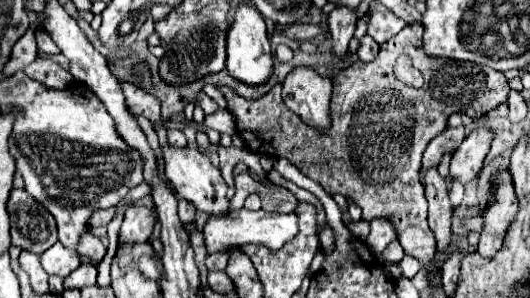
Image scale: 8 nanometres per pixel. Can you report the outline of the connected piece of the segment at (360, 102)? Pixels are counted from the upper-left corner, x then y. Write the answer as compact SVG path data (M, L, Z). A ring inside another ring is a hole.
M420 24L406 26L390 42L380 46L380 54L372 62L358 60L348 70L332 76L332 82L334 82L332 108L330 108L332 126L326 134L318 134L316 128L304 124L294 112L286 108L280 96L280 88L282 88L280 84L276 84L266 96L258 100L244 100L226 86L220 86L220 90L224 92L228 106L232 110L232 116L236 118L238 132L250 150L254 150L256 154L264 154L264 156L272 154L274 158L288 158L302 174L320 182L328 194L342 194L346 198L356 200L356 204L362 208L362 216L368 222L374 218L386 218L390 224L394 224L398 242L402 244L404 252L408 256L414 256L420 262L420 266L428 272L428 278L434 280L438 276L438 268L434 260L436 242L434 242L432 230L428 228L428 220L426 220L428 202L424 198L424 188L418 180L420 158L428 142L446 128L450 114L466 112L472 118L486 116L490 110L498 108L500 104L508 100L510 88L508 88L508 80L504 78L504 74L490 66L426 56L422 48L422 30L424 28ZM404 52L418 52L418 70L426 76L426 84L420 90L402 84L400 80L396 80L392 72L394 58Z

